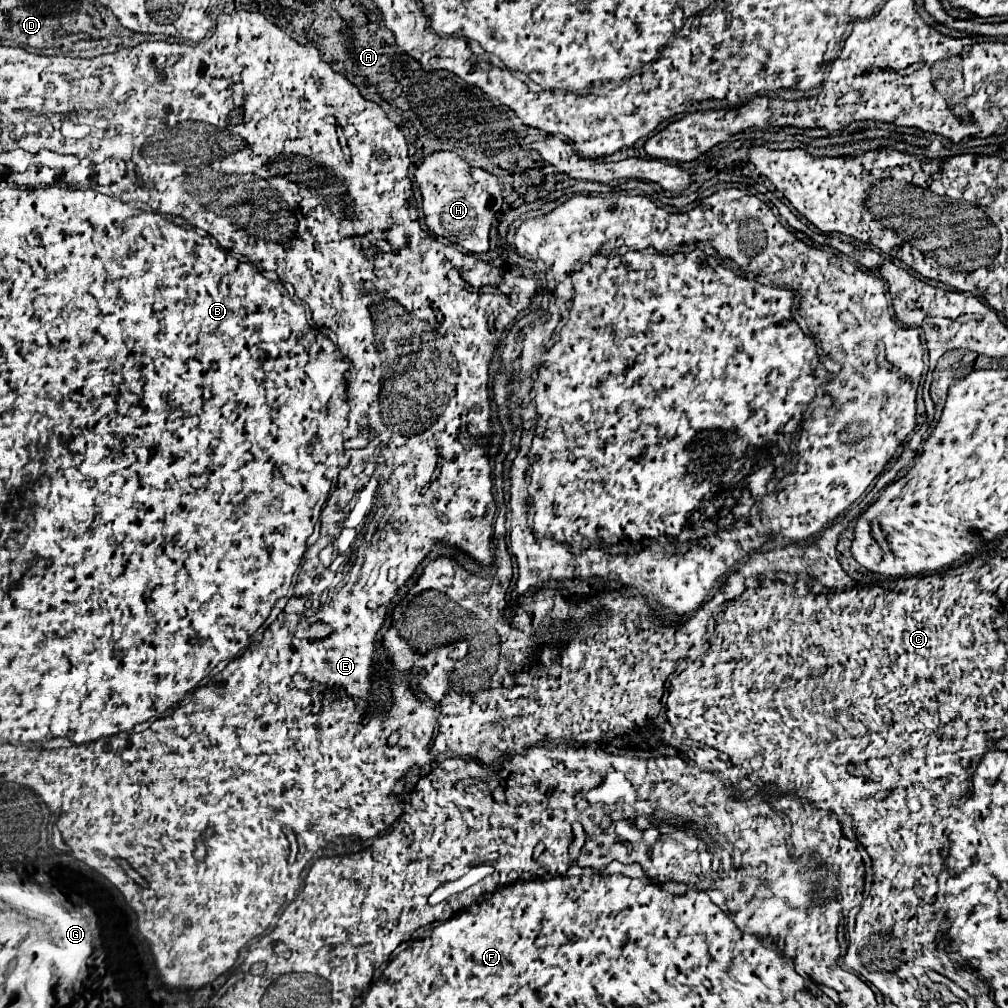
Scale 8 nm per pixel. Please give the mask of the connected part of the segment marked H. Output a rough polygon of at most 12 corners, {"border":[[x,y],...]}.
{"border":[[454,152],[418,166],[424,222],[488,252],[502,208],[494,174]]}

